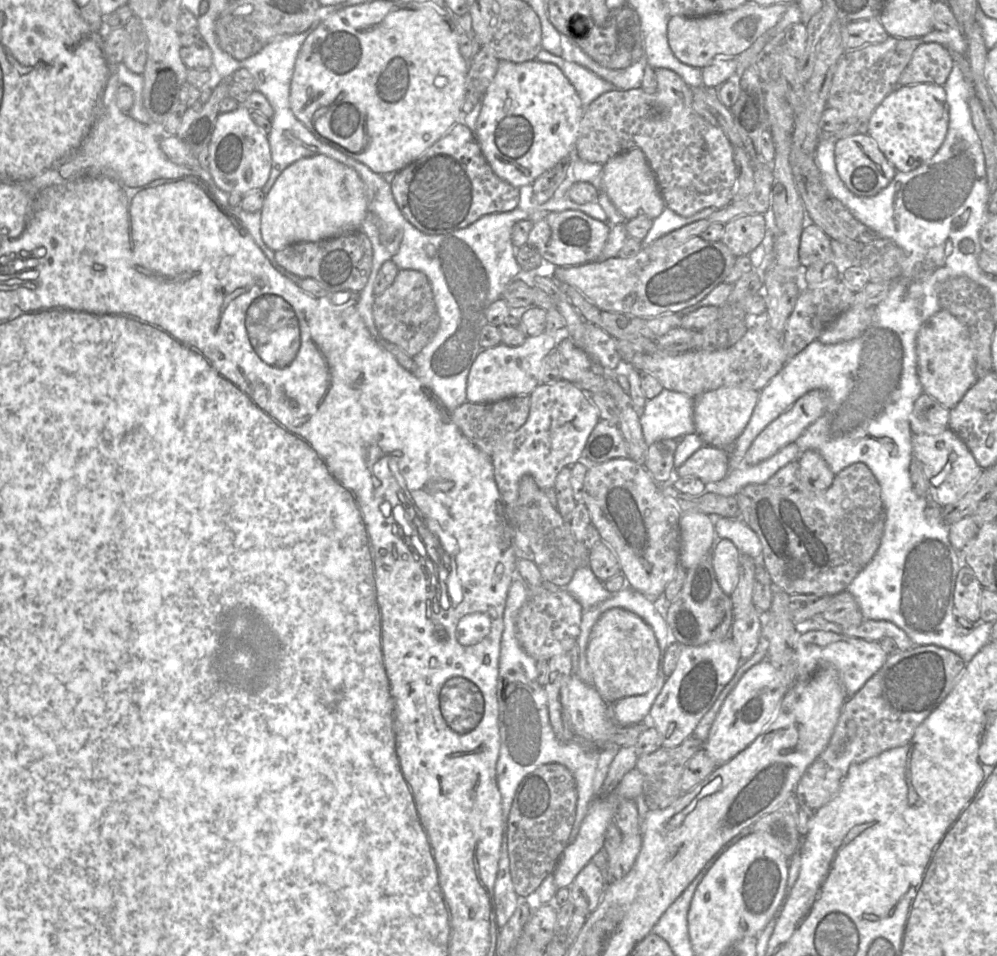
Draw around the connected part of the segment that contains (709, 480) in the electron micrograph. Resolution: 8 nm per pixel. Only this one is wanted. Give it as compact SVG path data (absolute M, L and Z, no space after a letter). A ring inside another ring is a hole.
M704 445L676 470L678 478L698 478L706 485L717 484L729 472L729 453Z

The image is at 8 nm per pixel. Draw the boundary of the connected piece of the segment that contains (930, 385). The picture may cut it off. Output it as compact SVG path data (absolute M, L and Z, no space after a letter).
M941 309L920 328L916 350L918 376L923 393L937 400L945 408L954 408L978 380L967 327L949 311Z

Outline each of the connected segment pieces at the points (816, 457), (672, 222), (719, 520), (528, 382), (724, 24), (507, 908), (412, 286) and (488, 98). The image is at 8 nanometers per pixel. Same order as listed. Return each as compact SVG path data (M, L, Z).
M814 450L804 451L799 459L800 492L819 494L831 486L835 474L823 457Z
M665 207L661 215L653 219L651 229L642 240L643 246L652 244L661 237L686 225L706 219L717 210L717 208L706 208L690 217L683 217L672 211L669 207Z
M710 515L713 518L717 539L730 540L738 550L753 558L759 559L762 544L757 534L738 518Z
M566 328L560 332L547 331L528 336L519 346L498 346L482 350L473 362L467 380L466 398L470 403L493 403L515 396L530 395L542 382L544 359L555 349L559 340L565 338Z
M745 3L736 9L707 16L672 16L667 24L668 44L679 61L702 69L715 59L737 57L748 49L761 35L778 23L787 7L788 4L761 6Z
M504 839L494 885L495 914L499 928L505 925L513 915L520 898L526 897L519 897L514 890L509 868L508 850Z
M411 269L399 270L394 282L383 293L375 296L373 317L381 337L394 343L412 357L432 340L441 322L428 277L421 271Z
M537 59L522 63L500 60L496 75L482 98L475 134L482 153L495 174L512 186L520 188L532 185L545 171L575 153L584 111L585 107L574 86L556 65Z

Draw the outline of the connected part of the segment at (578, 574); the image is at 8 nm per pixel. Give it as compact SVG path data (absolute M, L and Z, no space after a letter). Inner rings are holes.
M588 564L580 566L564 588L583 609L599 604L611 596L611 593L606 590L603 582L594 575Z

